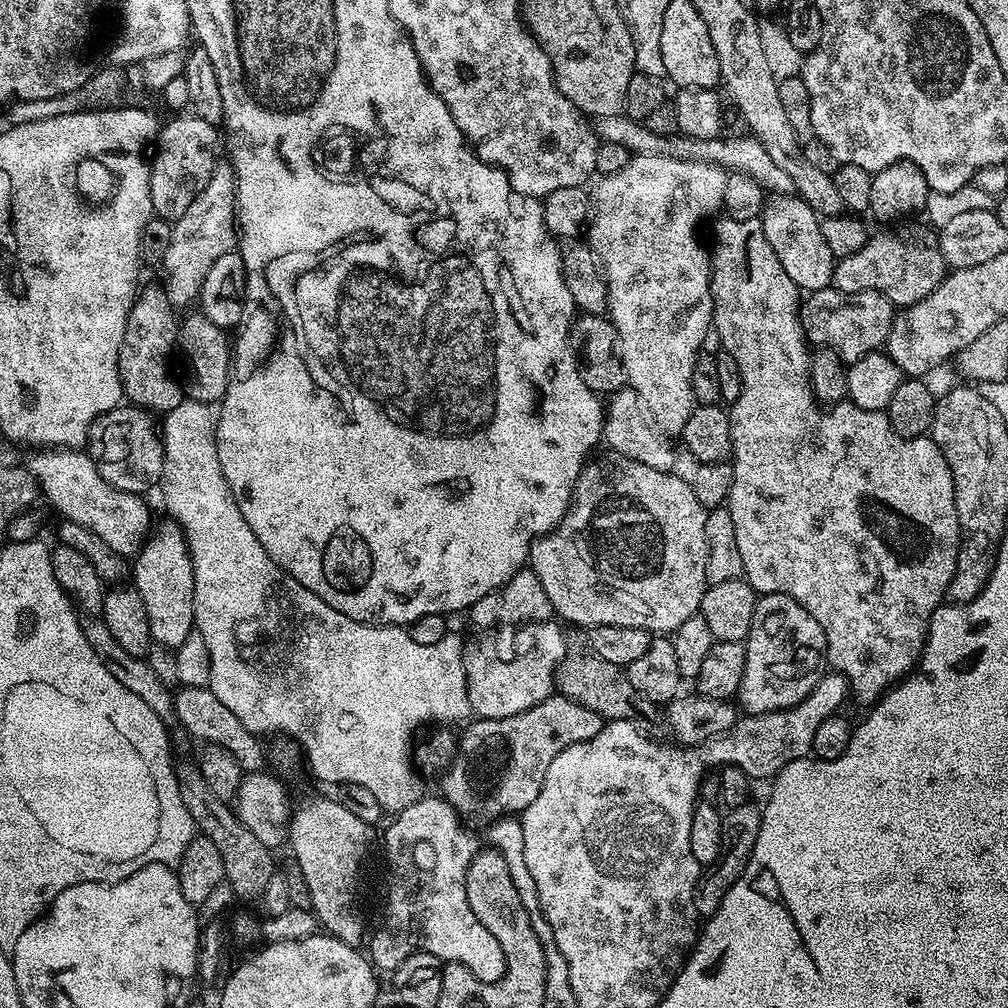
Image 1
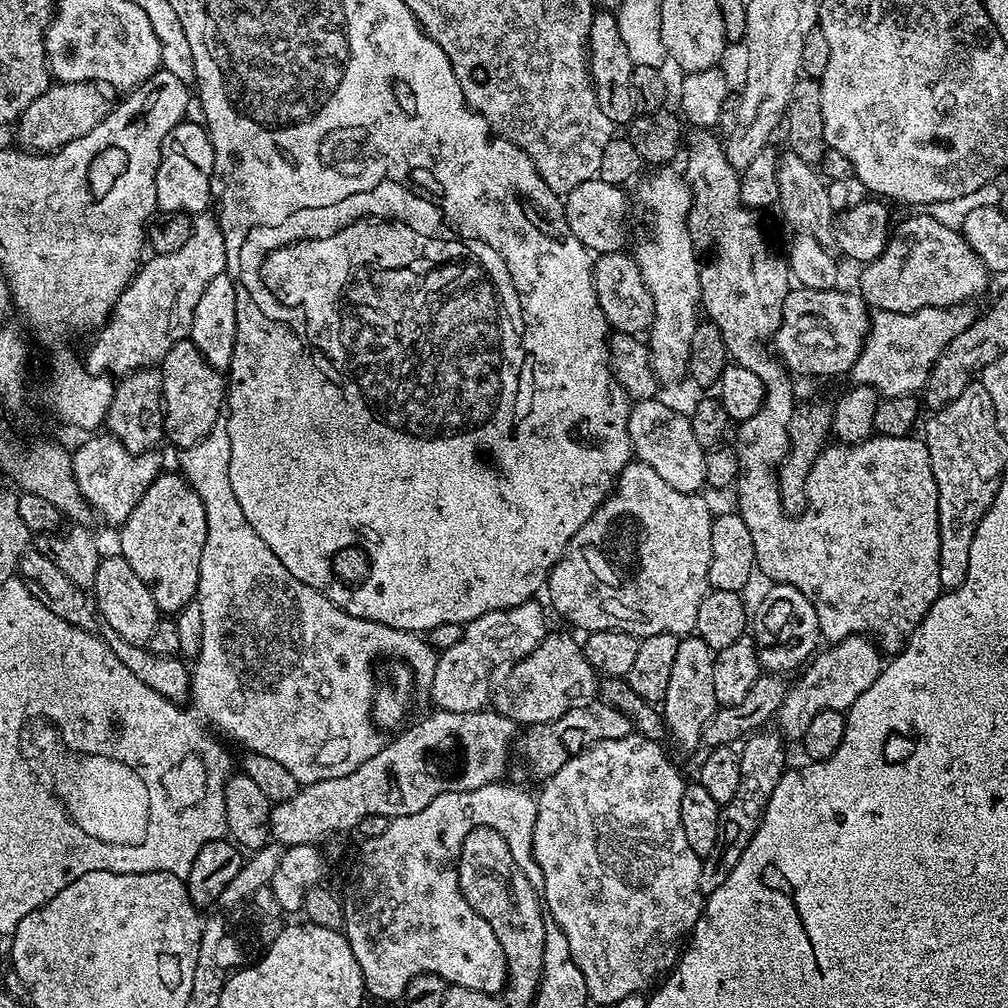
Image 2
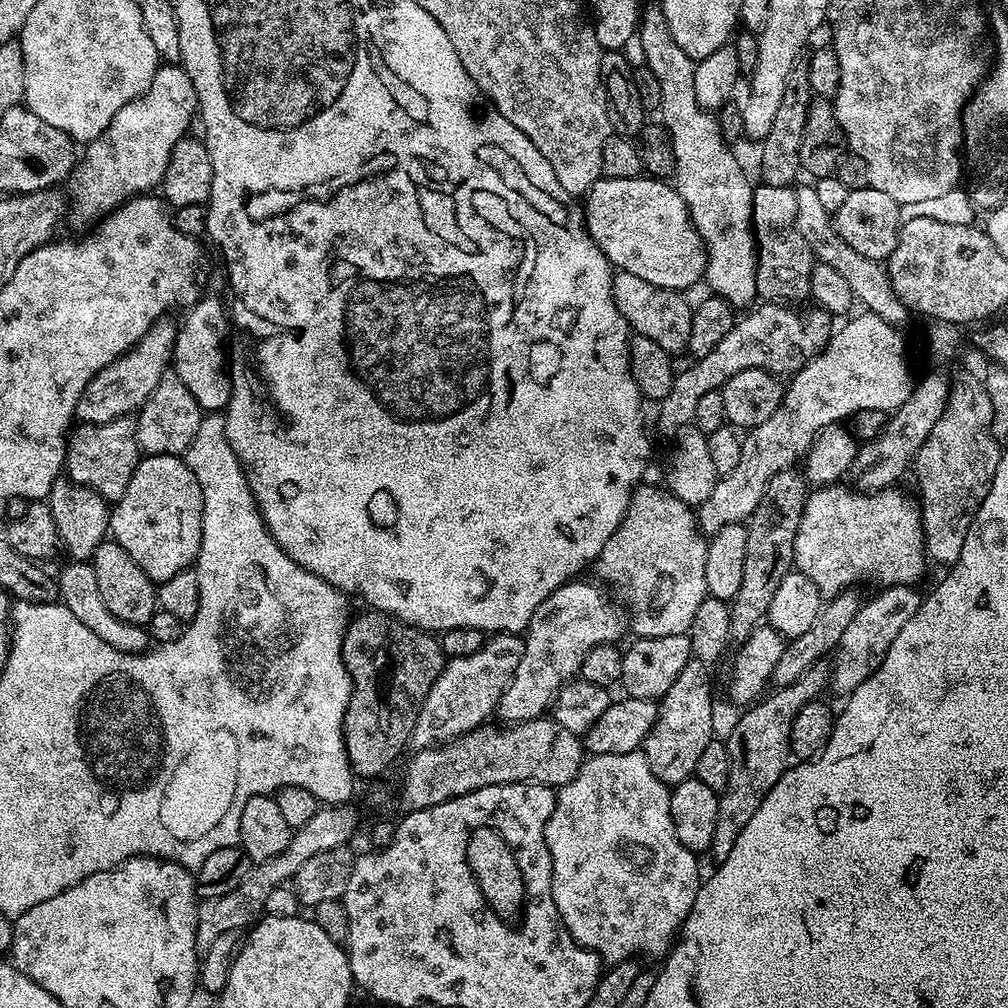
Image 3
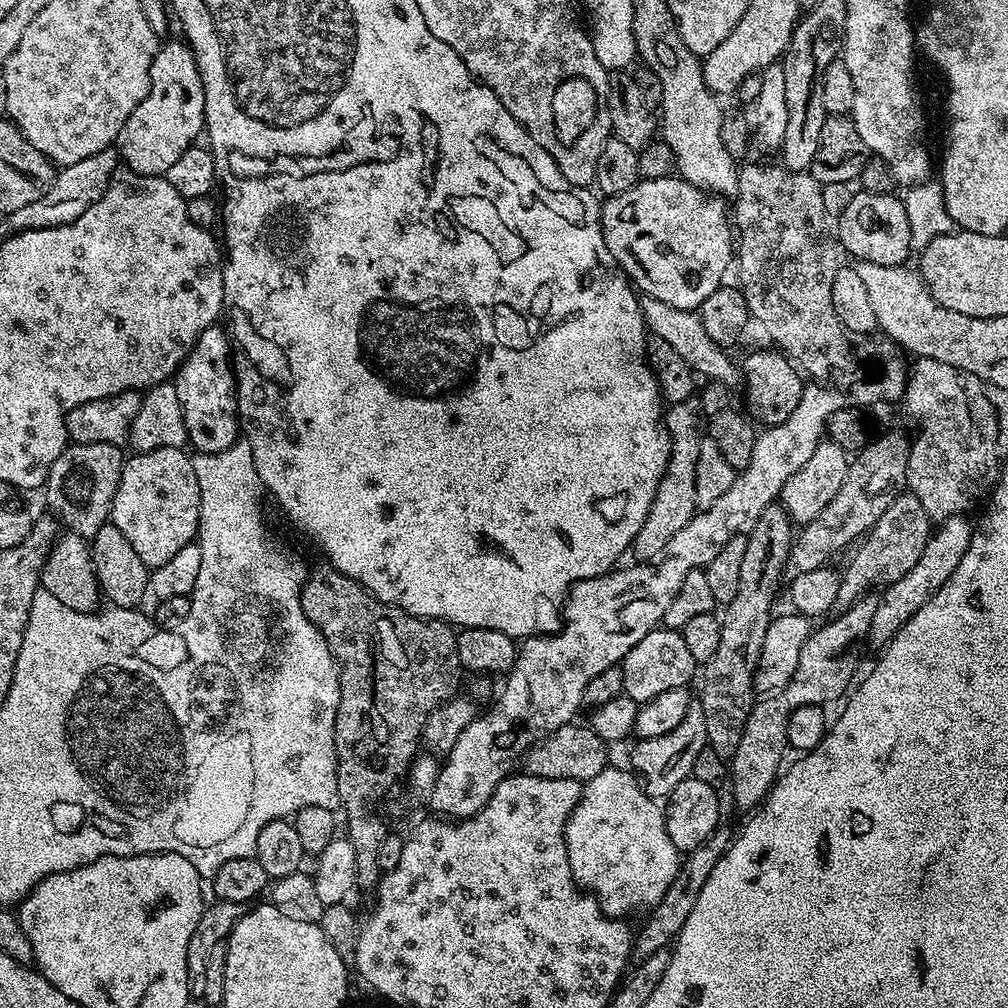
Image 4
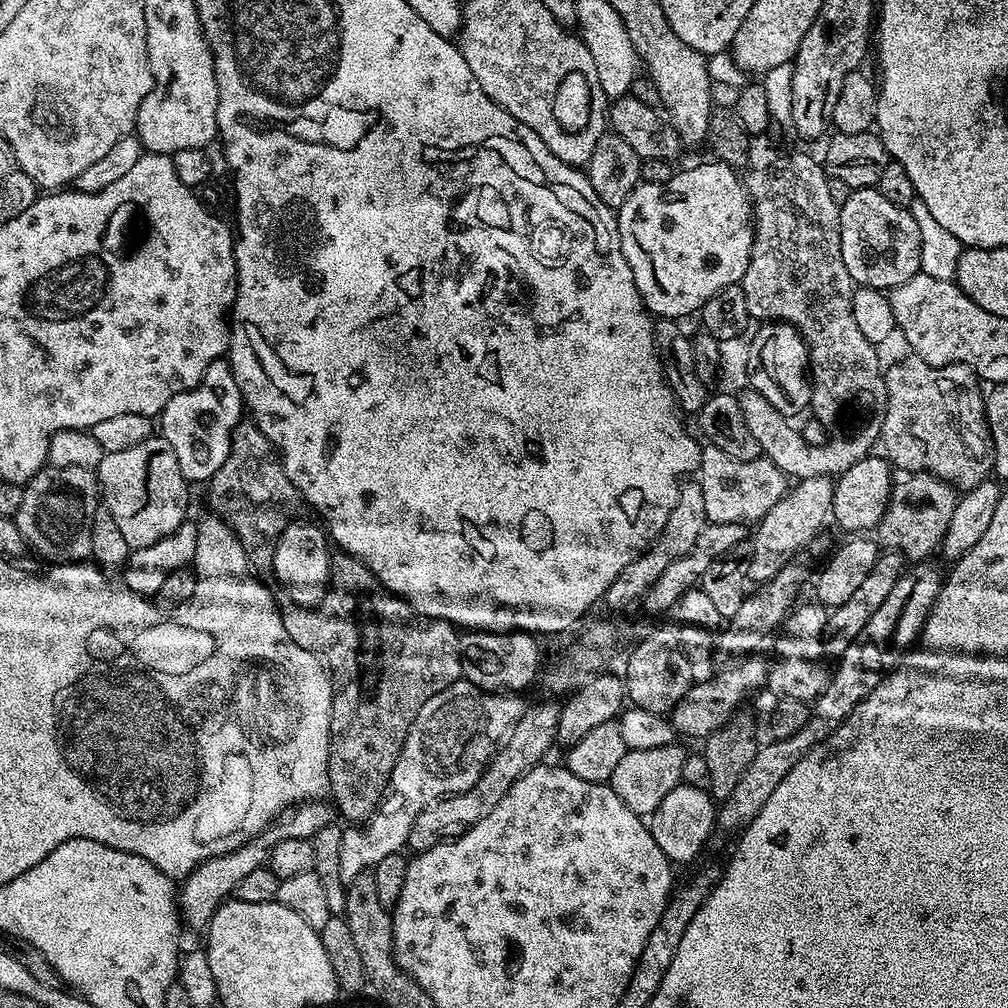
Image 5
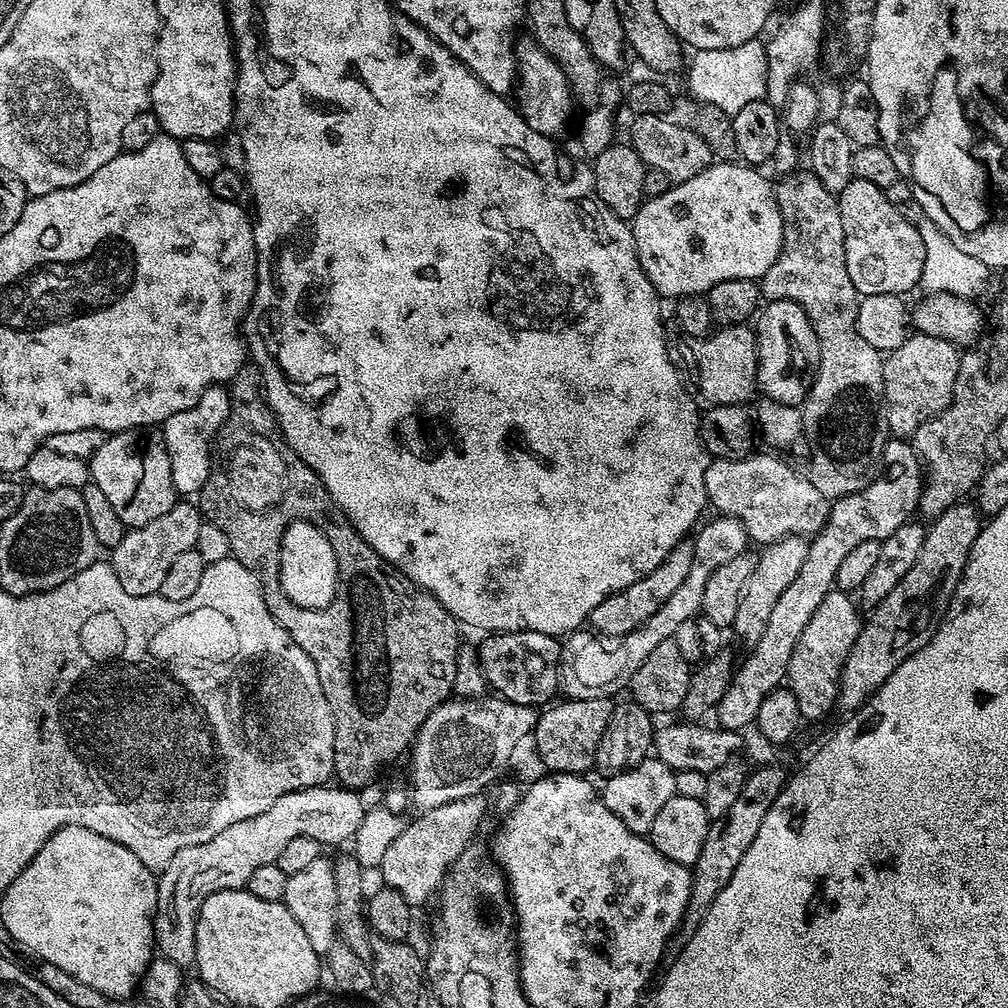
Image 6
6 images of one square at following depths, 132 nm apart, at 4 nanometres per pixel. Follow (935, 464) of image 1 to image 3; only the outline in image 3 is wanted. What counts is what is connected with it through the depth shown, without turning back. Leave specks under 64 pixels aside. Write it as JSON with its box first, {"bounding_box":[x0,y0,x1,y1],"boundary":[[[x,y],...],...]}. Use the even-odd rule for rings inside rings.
{"bounding_box":[638,6,930,598],"boundary":[[[659,6],[645,7],[640,13],[638,35],[644,50],[644,64],[658,78],[662,86],[662,98],[658,109],[659,115],[664,115],[662,124],[668,129],[673,142],[674,187],[688,207],[688,217],[696,227],[696,234],[700,238],[702,251],[706,257],[704,261],[703,283],[709,284],[711,291],[733,306],[739,304],[751,305],[752,299],[757,299],[756,266],[758,263],[758,245],[756,234],[752,226],[752,190],[753,181],[748,181],[742,165],[736,161],[729,145],[720,132],[720,121],[709,109],[699,108],[694,98],[694,61],[686,54],[678,42],[670,34],[670,26],[664,17],[664,10]],[[837,482],[809,491],[808,507],[794,542],[795,567],[810,577],[824,598],[851,589],[856,586],[852,584],[859,580],[877,580],[880,586],[919,585],[919,580],[930,565],[921,505],[917,501],[915,504],[906,493],[899,492],[899,487],[896,486],[865,494],[860,490],[847,492],[842,485],[843,483]]]}

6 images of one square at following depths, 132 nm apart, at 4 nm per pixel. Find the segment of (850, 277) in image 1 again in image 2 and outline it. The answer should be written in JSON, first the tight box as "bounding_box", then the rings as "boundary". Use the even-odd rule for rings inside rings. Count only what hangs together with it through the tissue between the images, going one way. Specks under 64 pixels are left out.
{"bounding_box":[859,214,990,312],"boundary":[[[917,214],[908,216],[900,225],[891,229],[888,245],[882,250],[878,258],[863,265],[860,271],[859,295],[863,296],[869,309],[880,311],[912,312],[922,310],[923,307],[954,307],[956,304],[972,302],[975,296],[984,292],[988,284],[990,273],[982,258],[970,250],[963,235],[950,226],[942,226],[934,218]]]}

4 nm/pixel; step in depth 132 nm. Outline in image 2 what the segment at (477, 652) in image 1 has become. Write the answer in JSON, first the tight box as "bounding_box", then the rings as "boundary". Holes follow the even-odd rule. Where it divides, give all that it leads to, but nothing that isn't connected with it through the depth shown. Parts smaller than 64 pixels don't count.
{"bounding_box":[490,635,598,726],"boundary":[[[549,635],[532,655],[515,661],[505,672],[504,684],[495,685],[490,704],[518,726],[548,724],[562,718],[572,708],[591,701],[598,688],[598,674],[590,666],[581,641],[568,636]]]}

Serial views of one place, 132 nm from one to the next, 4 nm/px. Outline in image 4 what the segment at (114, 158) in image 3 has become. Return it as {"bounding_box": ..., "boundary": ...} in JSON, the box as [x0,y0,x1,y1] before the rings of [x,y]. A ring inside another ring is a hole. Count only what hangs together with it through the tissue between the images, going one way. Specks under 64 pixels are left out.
{"bounding_box":[118,39,204,176],"boundary":[[[179,39],[161,43],[150,66],[150,90],[126,118],[118,137],[118,152],[138,176],[164,176],[174,161],[201,139],[204,127],[204,87],[192,49]]]}

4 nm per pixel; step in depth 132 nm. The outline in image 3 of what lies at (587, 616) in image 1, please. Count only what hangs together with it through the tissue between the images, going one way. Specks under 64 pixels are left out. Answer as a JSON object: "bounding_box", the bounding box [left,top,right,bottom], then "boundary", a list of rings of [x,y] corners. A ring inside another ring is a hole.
{"bounding_box":[594,483,708,637],"boundary":[[[641,483],[633,491],[630,506],[618,530],[609,538],[606,546],[602,546],[600,556],[594,562],[594,569],[596,568],[597,574],[601,576],[599,579],[605,585],[613,584],[617,588],[615,595],[620,595],[619,599],[626,605],[630,613],[631,631],[633,628],[637,637],[688,634],[692,630],[694,614],[698,614],[698,606],[702,606],[702,602],[708,597],[708,540],[698,527],[697,513],[686,502],[682,502],[671,491],[663,492],[662,489],[648,483]]]}

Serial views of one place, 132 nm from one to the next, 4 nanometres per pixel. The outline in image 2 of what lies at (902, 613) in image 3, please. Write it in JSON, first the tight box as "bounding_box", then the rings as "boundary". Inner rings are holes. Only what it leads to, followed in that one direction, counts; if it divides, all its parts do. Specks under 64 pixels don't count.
{"bounding_box":[778,635,882,741],"boundary":[[[867,635],[848,636],[828,646],[828,649],[817,651],[807,665],[804,677],[789,687],[784,704],[778,713],[779,731],[785,741],[803,741],[811,720],[822,710],[838,710],[844,712],[858,698],[858,694],[866,694],[870,686],[878,678],[882,670],[881,649],[875,639]]]}

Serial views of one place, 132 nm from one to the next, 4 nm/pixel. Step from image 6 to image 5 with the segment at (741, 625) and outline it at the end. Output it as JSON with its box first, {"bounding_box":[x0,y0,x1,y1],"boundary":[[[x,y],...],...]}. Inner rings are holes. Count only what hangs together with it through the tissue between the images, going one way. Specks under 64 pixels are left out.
{"bounding_box":[748,476,835,586],"boundary":[[[806,476],[796,482],[801,484],[793,483],[783,498],[755,525],[756,537],[750,540],[752,559],[748,561],[748,579],[753,585],[763,586],[774,579],[778,570],[789,563],[791,556],[788,555],[804,547],[824,523],[829,523],[835,483],[824,476]]]}

